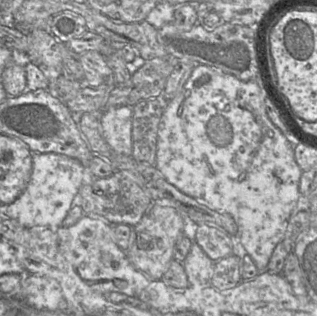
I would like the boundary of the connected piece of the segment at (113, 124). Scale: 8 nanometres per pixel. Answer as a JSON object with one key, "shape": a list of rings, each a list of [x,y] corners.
{"shape":[[[120,106],[102,111],[99,114],[102,135],[107,144],[117,153],[132,155],[133,109]]]}

